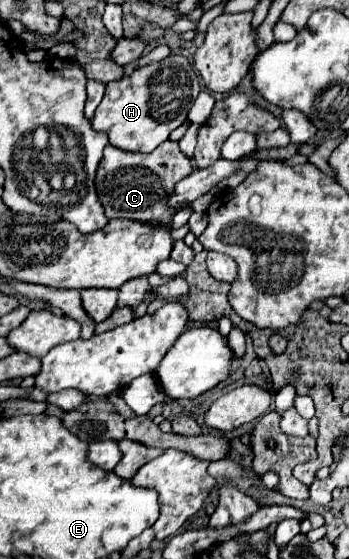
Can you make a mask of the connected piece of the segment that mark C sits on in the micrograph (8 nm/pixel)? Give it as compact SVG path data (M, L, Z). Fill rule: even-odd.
M165 141L159 145L159 149L147 155L127 153L115 149L113 145L107 145L97 169L95 189L107 219L157 219L161 223L169 223L175 215L175 209L167 205L167 197L173 193L175 183L187 177L191 171L191 159L179 151L179 145L175 141Z

